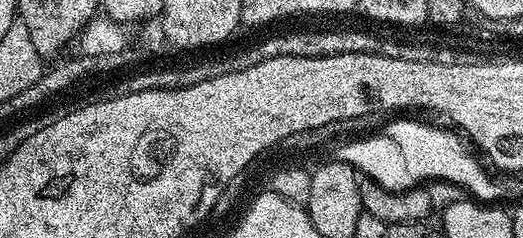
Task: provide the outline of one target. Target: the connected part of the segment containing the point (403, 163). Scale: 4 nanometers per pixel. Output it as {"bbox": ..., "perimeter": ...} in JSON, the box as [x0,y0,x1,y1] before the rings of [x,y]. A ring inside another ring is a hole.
{"bbox":[334,124,503,201],"perimeter":[[[407,124],[404,128],[393,128],[361,142],[334,149],[334,159],[352,164],[366,179],[375,180],[394,192],[404,192],[406,188],[414,188],[427,182],[423,180],[448,180],[451,184],[468,188],[472,192],[468,193],[476,201],[503,200],[501,191],[494,182],[494,175],[487,173],[471,157],[472,149],[466,143],[463,145],[454,131],[446,132],[445,129],[434,128],[431,124]]]}

